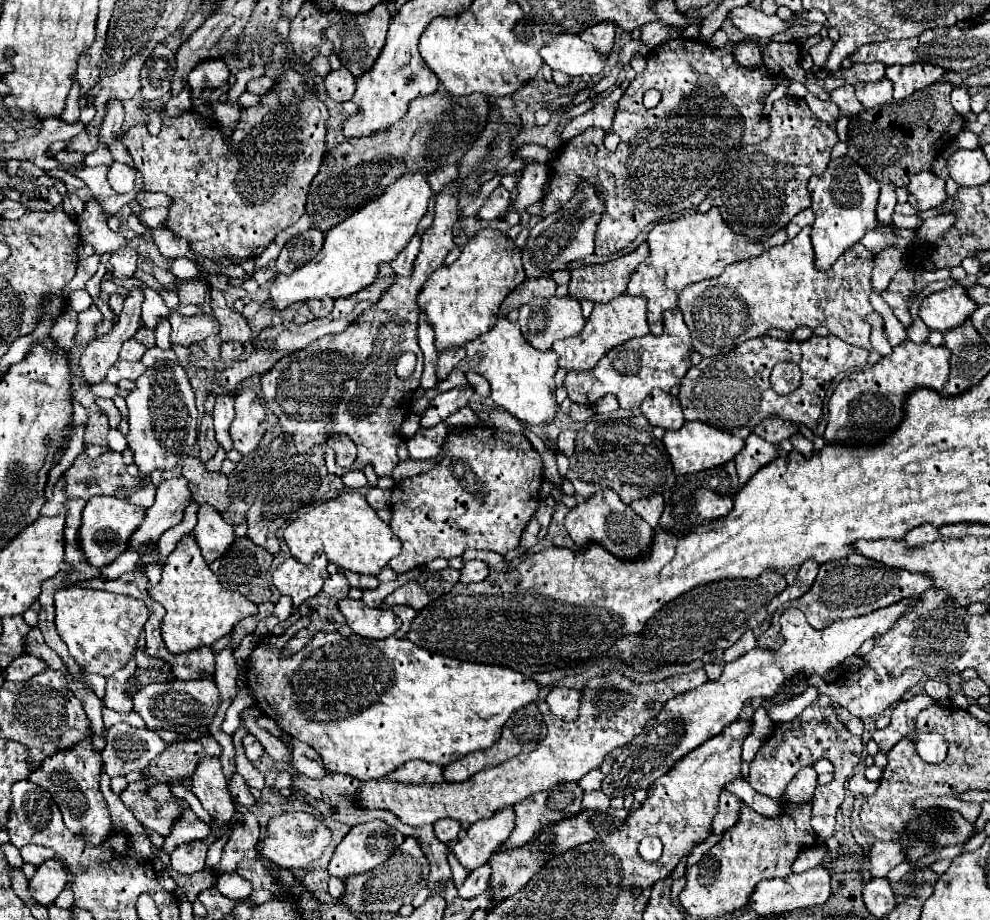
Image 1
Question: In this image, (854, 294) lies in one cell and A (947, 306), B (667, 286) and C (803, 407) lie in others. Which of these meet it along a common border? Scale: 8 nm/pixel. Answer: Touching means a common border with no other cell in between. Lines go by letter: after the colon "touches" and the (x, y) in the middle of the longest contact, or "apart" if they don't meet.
A: apart
B: touches (726, 267)
C: touches (734, 347)

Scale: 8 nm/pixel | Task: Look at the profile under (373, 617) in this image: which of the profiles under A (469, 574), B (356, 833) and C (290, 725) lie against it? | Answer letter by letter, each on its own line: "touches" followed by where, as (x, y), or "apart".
A: apart
B: apart
C: touches (372, 637)

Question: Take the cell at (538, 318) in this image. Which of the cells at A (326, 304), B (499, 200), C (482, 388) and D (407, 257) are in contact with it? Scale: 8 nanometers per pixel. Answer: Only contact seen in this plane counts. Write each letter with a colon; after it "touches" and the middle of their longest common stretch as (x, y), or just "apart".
A: apart
B: apart
C: apart
D: apart

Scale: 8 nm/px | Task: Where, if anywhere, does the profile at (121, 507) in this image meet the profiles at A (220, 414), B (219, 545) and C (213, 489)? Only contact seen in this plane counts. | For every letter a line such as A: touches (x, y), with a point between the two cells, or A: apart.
A: apart
B: apart
C: apart

